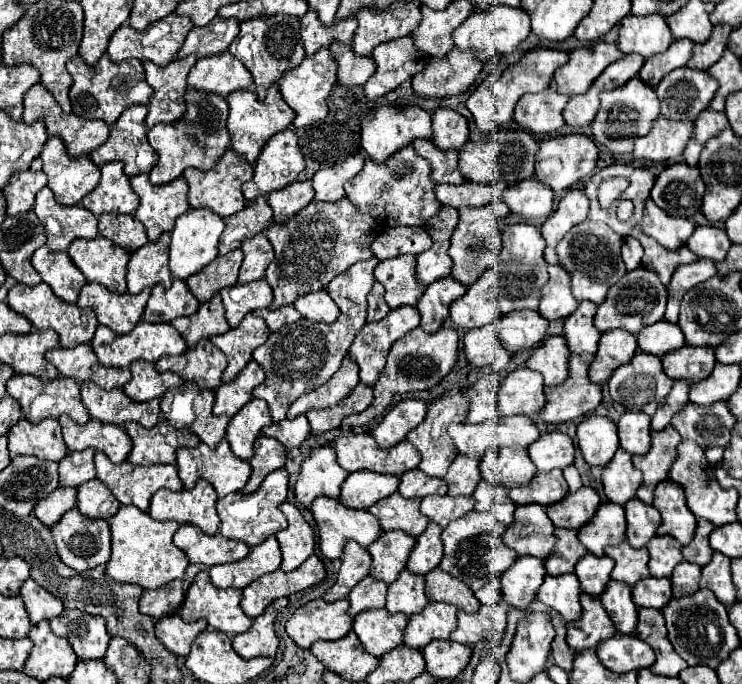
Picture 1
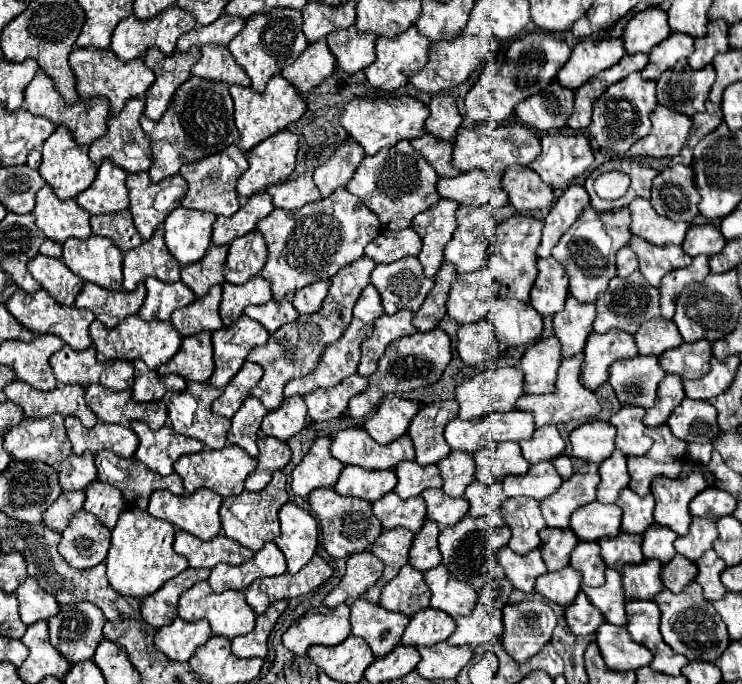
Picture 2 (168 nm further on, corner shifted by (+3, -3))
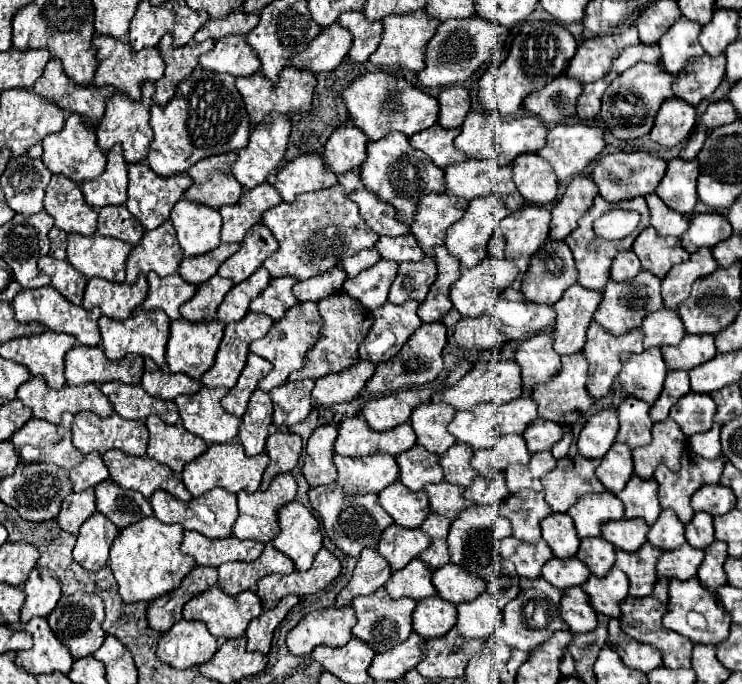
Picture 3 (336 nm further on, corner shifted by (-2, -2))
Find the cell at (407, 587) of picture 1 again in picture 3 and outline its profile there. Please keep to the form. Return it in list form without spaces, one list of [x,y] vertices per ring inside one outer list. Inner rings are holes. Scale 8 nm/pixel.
[[[414,558],[402,570],[392,572],[384,588],[392,598],[408,596],[412,600],[422,600],[436,594],[436,588],[432,584],[432,570],[420,558]]]

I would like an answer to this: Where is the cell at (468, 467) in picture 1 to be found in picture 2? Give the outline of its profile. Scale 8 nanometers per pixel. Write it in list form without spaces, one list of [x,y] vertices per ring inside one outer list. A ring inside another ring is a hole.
[[[451,451],[437,467],[443,479],[443,491],[451,497],[461,497],[465,487],[475,479],[473,457],[465,451]]]

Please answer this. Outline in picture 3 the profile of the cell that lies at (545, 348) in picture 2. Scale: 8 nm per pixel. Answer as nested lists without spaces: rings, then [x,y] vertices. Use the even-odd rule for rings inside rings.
[[[548,332],[524,340],[516,350],[516,362],[522,368],[522,396],[530,396],[534,384],[548,382],[560,370],[560,356],[554,352],[552,336]]]

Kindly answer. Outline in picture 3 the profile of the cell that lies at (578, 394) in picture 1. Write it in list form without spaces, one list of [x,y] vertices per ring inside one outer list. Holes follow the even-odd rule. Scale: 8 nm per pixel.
[[[582,354],[564,356],[560,372],[548,384],[538,384],[536,392],[532,392],[532,398],[538,404],[538,414],[546,420],[554,420],[562,426],[568,426],[568,422],[572,418],[586,414],[588,408],[594,402],[594,398],[586,392],[586,382],[588,382],[588,362],[586,362],[586,358]]]

